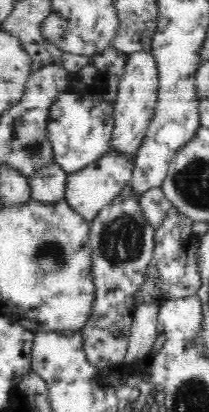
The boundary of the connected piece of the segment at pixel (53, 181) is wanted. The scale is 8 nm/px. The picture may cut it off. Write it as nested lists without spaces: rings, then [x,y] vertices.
[[[53,161],[46,166],[37,167],[30,178],[30,195],[34,200],[43,200],[44,203],[57,203],[63,200],[68,175],[61,166]]]

